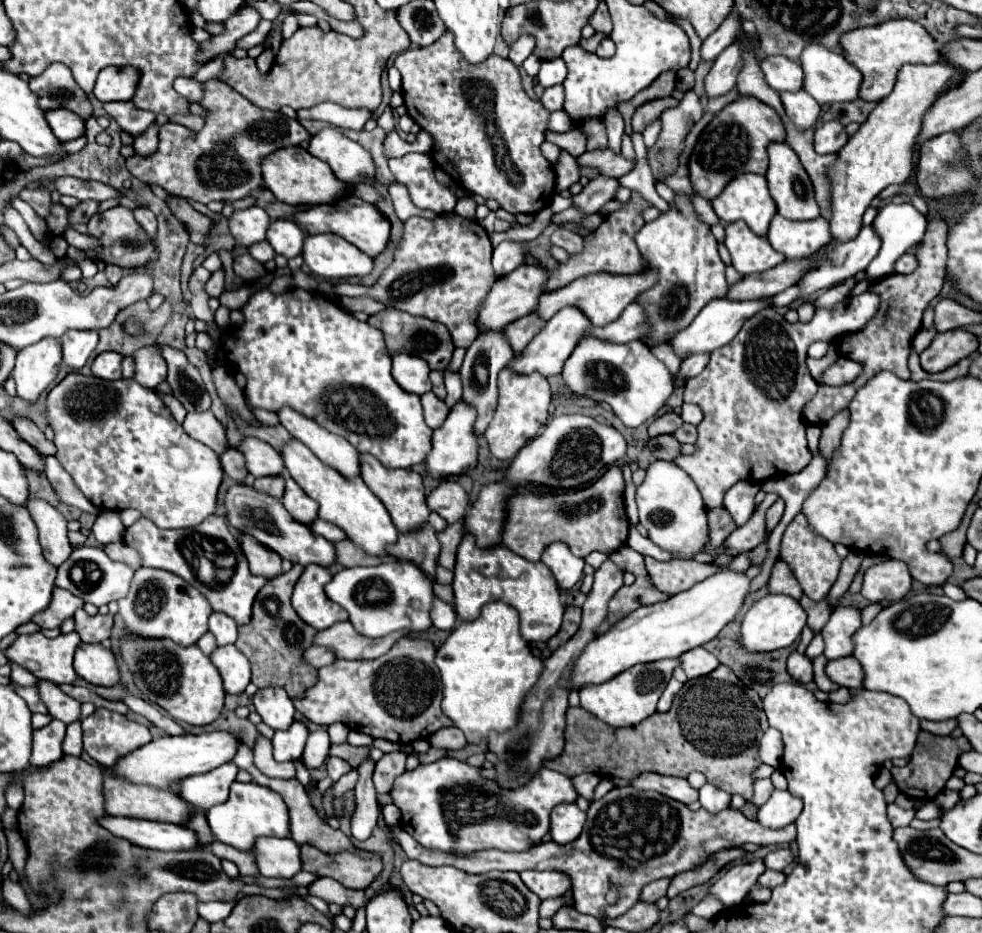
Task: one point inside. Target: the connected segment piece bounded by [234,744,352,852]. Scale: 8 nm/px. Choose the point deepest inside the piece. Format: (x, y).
(306, 827)

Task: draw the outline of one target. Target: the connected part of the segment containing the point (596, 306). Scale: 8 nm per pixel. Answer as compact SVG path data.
M656 272L630 274L630 276L614 276L614 274L584 276L584 278L570 282L568 286L560 288L560 290L542 294L534 314L538 314L538 318L542 318L542 320L550 320L558 310L562 310L566 306L574 306L586 318L590 318L590 322L594 326L606 326L606 324L614 322L614 318L618 318L618 314L622 314L622 310L636 298L636 294L640 294L642 290L648 290L654 282L656 282Z

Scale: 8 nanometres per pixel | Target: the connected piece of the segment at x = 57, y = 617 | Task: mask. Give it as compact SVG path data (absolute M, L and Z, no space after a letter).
M54 588L52 592L52 602L46 610L42 610L42 614L34 614L34 622L40 628L58 628L66 618L70 618L78 608L82 608L84 602L82 598L62 590L62 588Z

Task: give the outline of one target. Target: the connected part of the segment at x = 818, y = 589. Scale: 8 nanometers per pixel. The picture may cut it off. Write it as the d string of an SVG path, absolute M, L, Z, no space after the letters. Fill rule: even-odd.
M796 514L794 520L784 530L782 544L780 544L780 558L792 570L794 578L802 586L804 596L808 596L814 602L820 602L822 598L826 598L826 594L830 592L832 584L838 578L838 570L840 570L840 562L842 562L838 558L836 550L834 550L834 544L832 542L826 542L826 538L818 538L810 530L810 526L806 524L806 516L804 514Z

